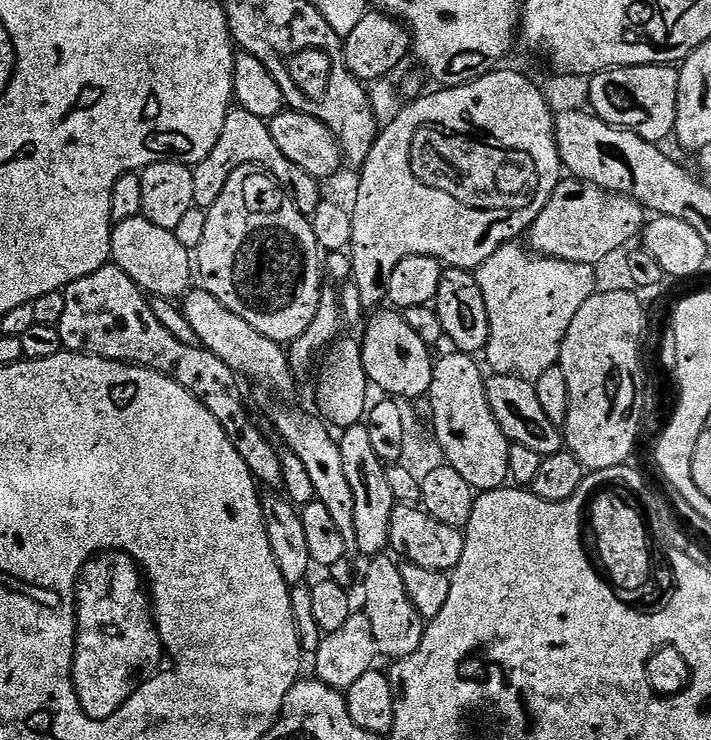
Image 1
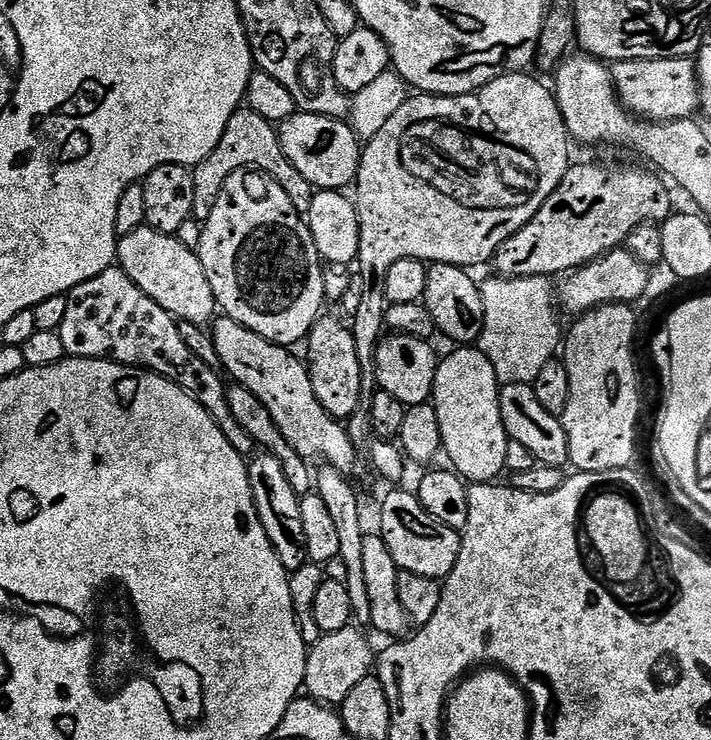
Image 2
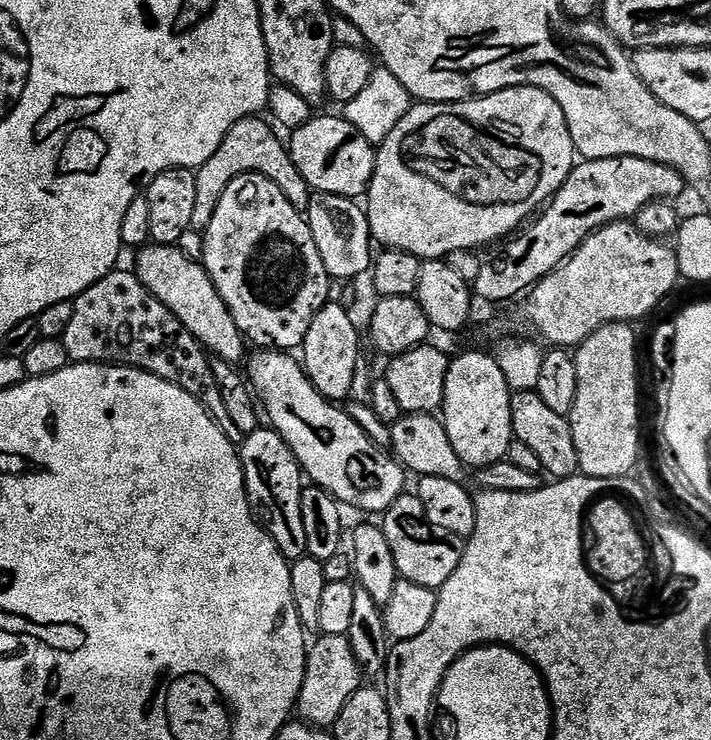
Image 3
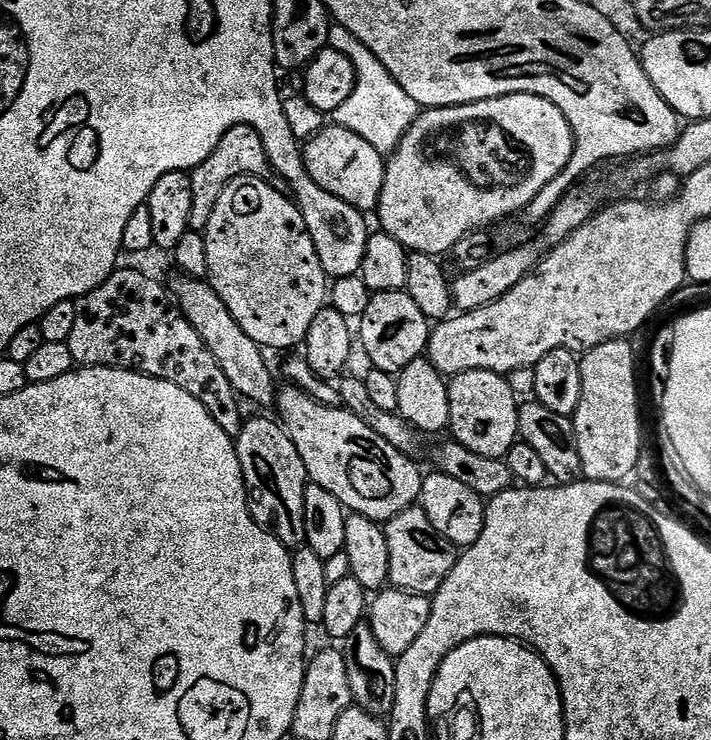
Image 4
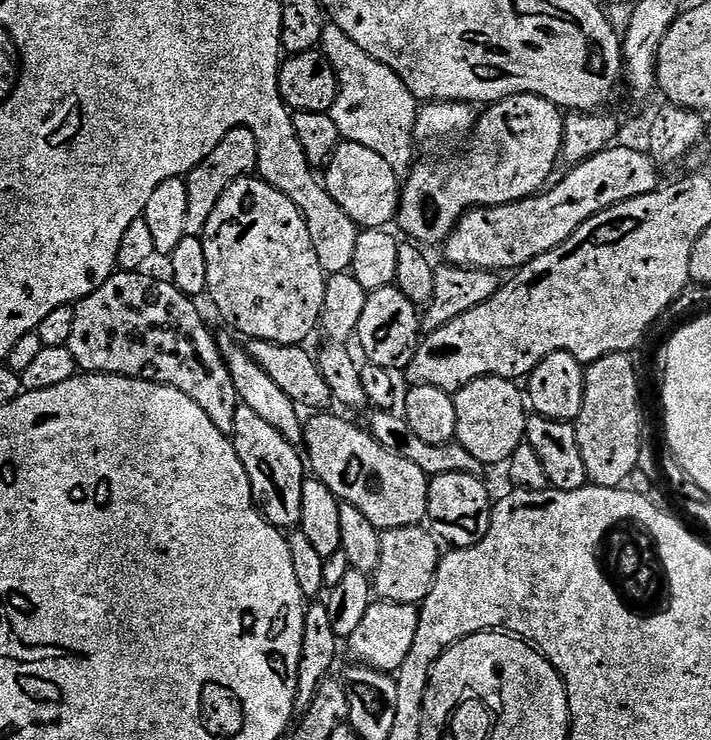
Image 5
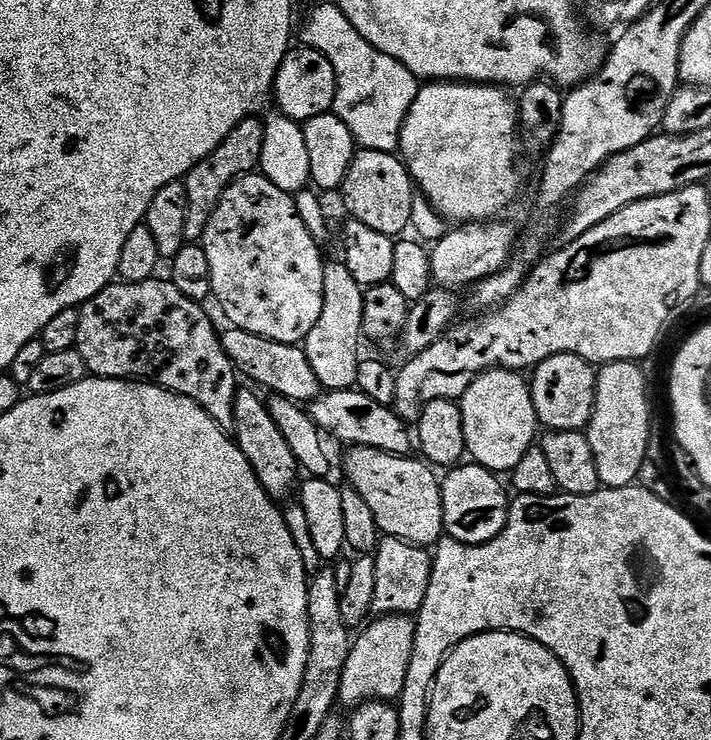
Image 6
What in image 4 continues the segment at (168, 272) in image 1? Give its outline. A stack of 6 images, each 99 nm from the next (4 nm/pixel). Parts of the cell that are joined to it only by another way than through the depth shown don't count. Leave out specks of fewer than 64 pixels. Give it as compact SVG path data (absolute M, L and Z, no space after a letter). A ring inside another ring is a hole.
M181 275L179 279L174 299L180 313L188 319L190 326L194 326L194 330L198 330L210 354L214 354L214 358L222 366L222 374L230 378L230 386L234 386L236 395L247 403L249 400L252 404L261 404L262 407L271 409L276 402L278 383L276 384L271 370L268 369L268 360L264 357L267 356L265 349L256 344L254 338L250 338L246 330L242 330L242 326L238 326L234 314L226 310L226 302L218 298L207 279L195 280L194 277L186 275Z

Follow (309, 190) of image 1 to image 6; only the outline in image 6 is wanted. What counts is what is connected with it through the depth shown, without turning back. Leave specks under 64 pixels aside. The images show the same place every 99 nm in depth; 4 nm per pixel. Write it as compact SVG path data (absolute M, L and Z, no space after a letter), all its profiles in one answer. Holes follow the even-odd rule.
M249 118L238 122L234 130L222 141L217 148L208 155L198 166L188 171L182 183L186 190L188 205L186 206L186 230L185 241L203 241L204 231L208 225L208 219L216 208L216 203L222 198L222 194L235 180L242 176L255 173L256 167L261 167L264 155L264 120Z

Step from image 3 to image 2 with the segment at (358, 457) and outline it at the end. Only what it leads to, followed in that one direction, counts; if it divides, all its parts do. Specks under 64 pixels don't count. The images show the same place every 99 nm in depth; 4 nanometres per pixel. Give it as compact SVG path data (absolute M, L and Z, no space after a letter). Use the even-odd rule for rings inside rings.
M227 318L211 325L210 335L217 347L220 368L233 376L235 383L244 387L266 406L278 430L289 440L294 450L306 461L324 460L327 467L352 474L356 468L358 447L348 437L348 429L339 419L327 413L322 402L315 397L311 374L303 359L291 356L283 344L271 344L266 338L254 334L246 326Z

